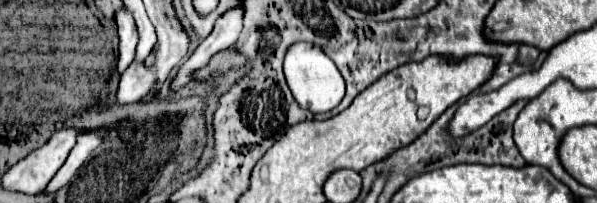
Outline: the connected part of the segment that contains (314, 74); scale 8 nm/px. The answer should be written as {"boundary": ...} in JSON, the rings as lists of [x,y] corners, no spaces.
{"boundary":[[[308,42],[292,44],[286,54],[286,60],[284,60],[284,76],[286,76],[286,82],[288,82],[296,102],[302,108],[308,108],[312,114],[330,112],[344,98],[344,78],[338,72],[338,68],[334,66],[334,62],[322,52],[320,46],[314,46]]]}

